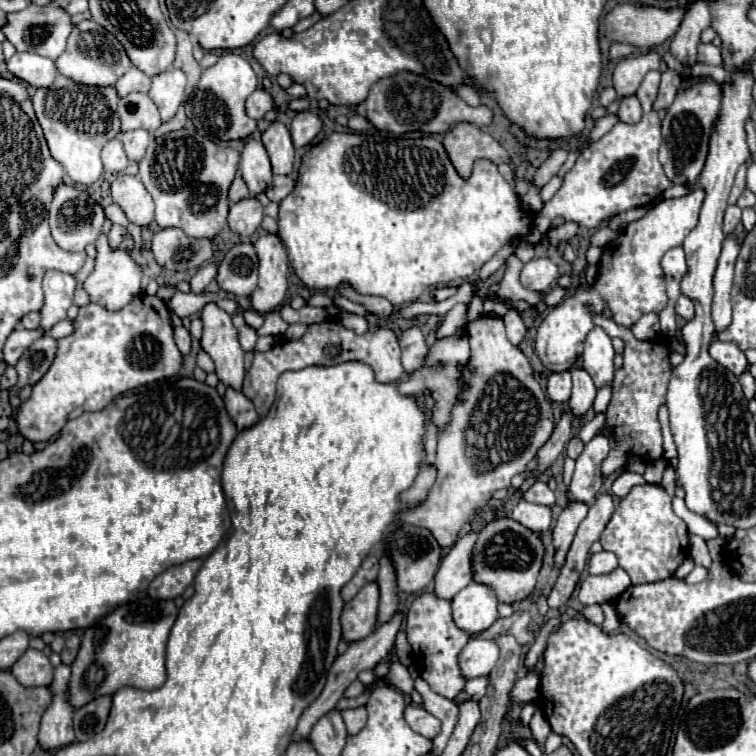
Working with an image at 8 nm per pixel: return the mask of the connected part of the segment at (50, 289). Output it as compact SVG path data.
M49 270L43 278L45 306L41 308L41 330L49 330L59 320L67 318L67 308L73 304L77 280L71 274Z

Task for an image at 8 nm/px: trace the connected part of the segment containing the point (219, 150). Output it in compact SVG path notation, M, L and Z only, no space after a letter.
M187 128L169 132L155 144L139 162L139 178L155 200L155 222L159 228L181 228L189 238L217 238L227 220L227 190L237 174L239 154Z

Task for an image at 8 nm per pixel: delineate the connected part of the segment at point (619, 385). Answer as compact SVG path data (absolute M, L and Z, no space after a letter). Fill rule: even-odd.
M593 316L593 322L601 326L607 334L617 334L625 342L625 364L621 370L615 372L613 380L613 396L609 402L609 408L605 412L605 426L599 430L599 434L609 438L611 450L605 458L601 472L603 476L609 476L621 468L625 468L627 460L633 456L647 457L653 450L661 451L663 457L663 436L661 436L661 424L657 410L661 404L665 404L665 392L667 384L673 372L673 366L669 362L669 346L667 338L659 336L657 340L641 342L633 336L629 328L623 328L615 324L613 320L607 320L603 316Z

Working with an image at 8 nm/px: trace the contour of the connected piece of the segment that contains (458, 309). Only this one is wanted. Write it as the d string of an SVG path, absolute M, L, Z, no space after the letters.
M455 304L447 312L445 320L439 324L439 330L437 330L435 338L441 340L441 338L453 336L457 330L461 330L465 326L465 322L467 322L467 308L469 308L469 304Z

